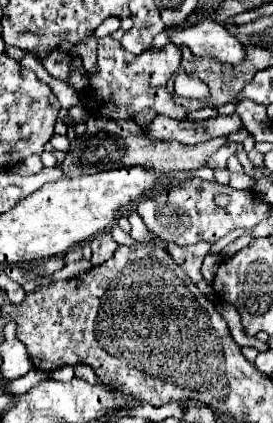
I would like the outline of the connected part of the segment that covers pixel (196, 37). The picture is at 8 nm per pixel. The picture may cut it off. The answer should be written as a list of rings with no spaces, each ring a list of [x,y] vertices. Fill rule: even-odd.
[[[200,19],[186,25],[182,31],[170,33],[170,43],[188,47],[194,55],[210,55],[222,63],[238,65],[244,59],[242,43],[218,21]]]

